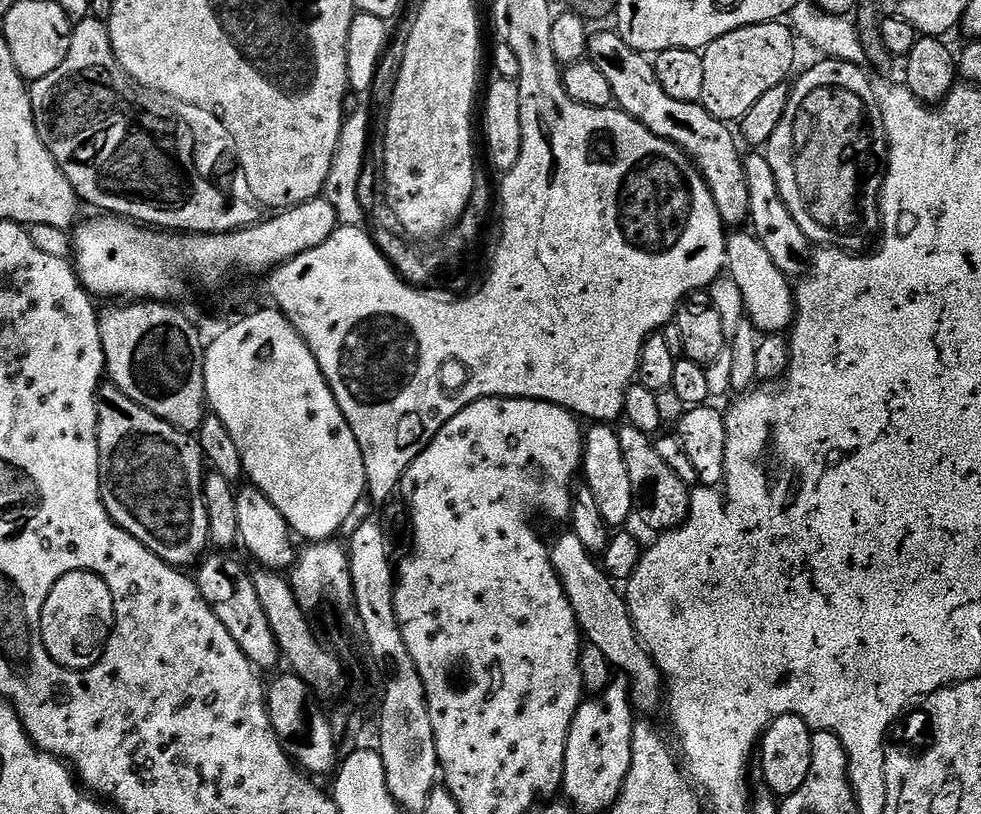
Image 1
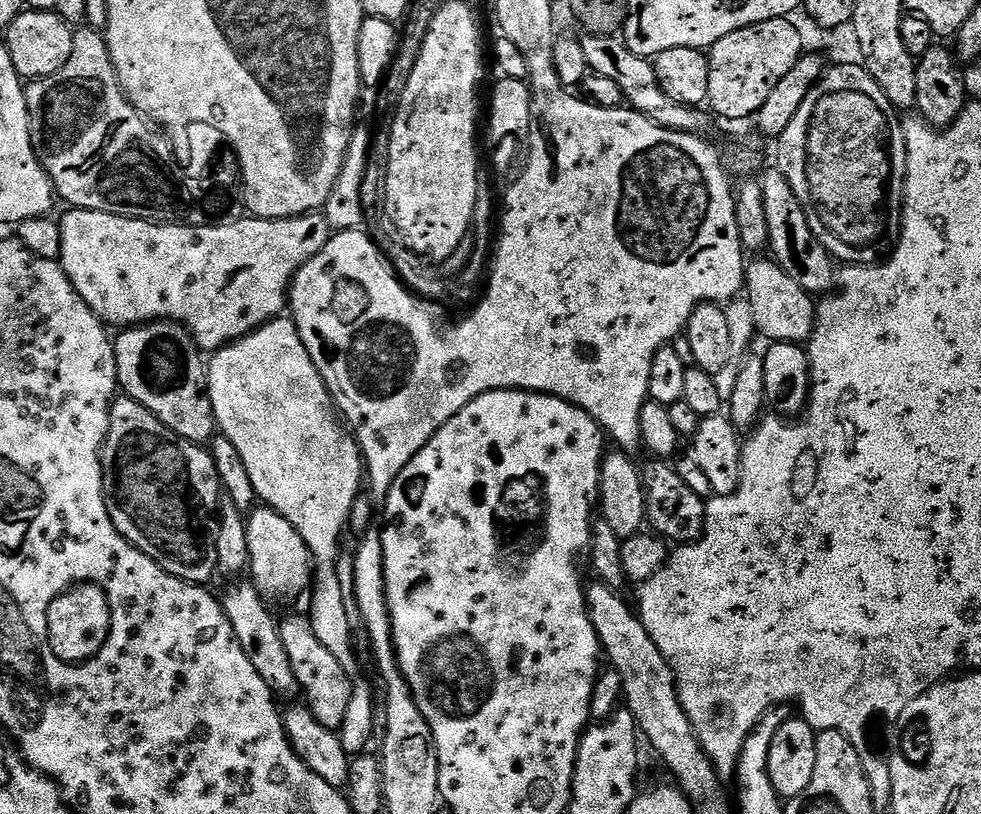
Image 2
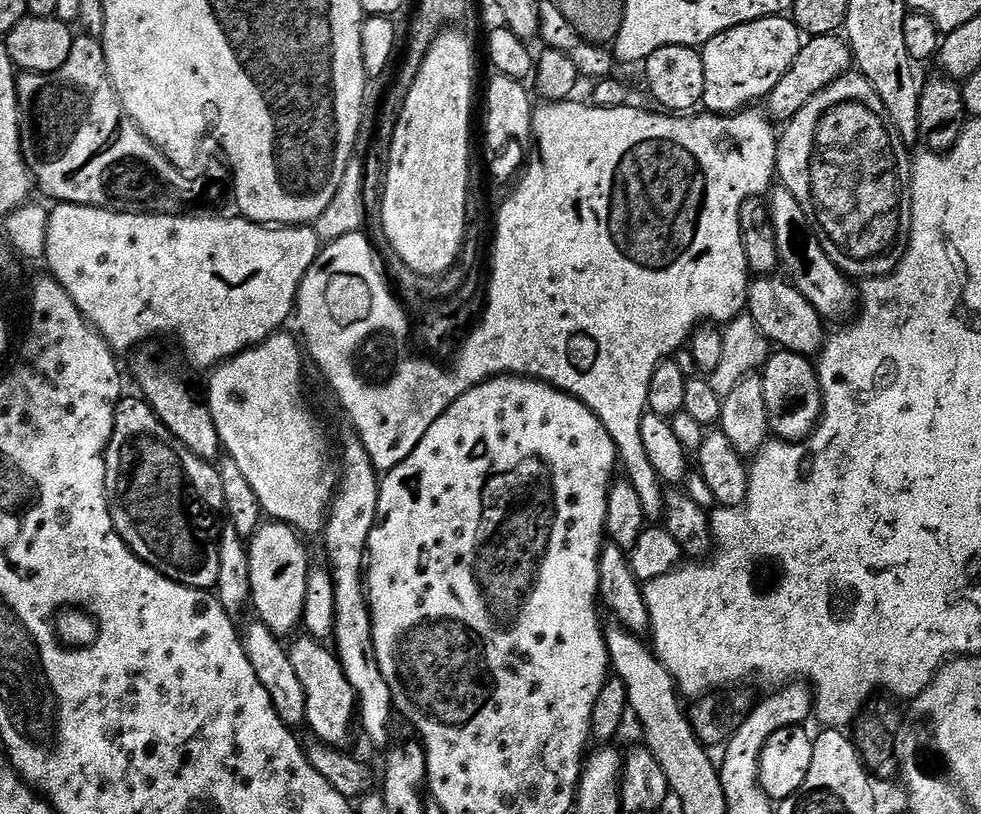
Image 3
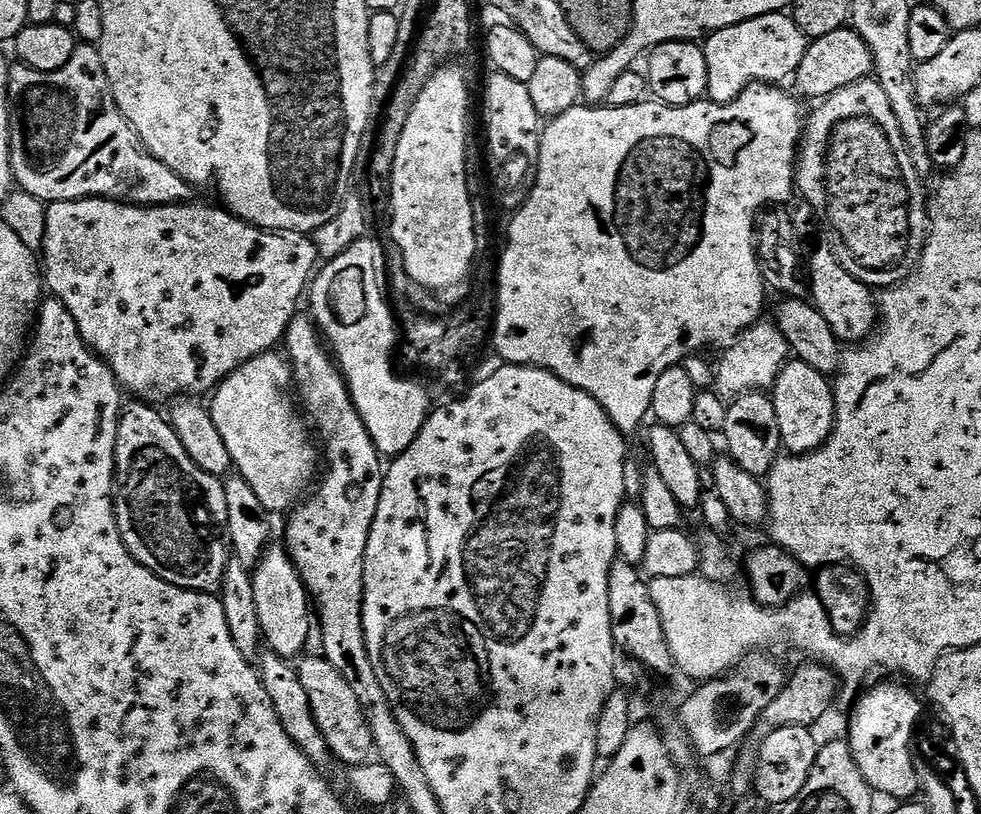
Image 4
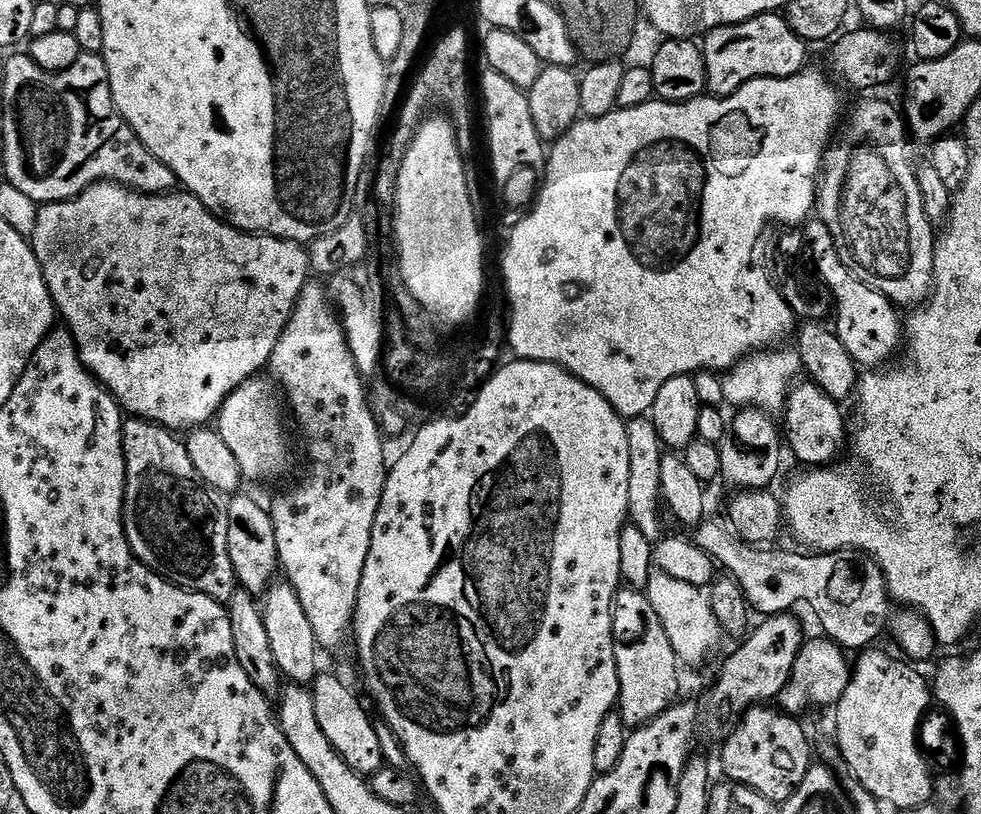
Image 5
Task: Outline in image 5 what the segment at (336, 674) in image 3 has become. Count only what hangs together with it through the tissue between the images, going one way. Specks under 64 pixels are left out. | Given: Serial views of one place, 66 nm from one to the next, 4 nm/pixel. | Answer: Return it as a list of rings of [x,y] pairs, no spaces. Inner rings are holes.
[[[317,675],[310,685],[310,691],[314,698],[314,710],[318,713],[318,722],[326,738],[330,738],[330,746],[334,746],[336,753],[365,778],[385,767],[382,746],[378,746],[376,724],[368,717],[363,702],[336,676]]]

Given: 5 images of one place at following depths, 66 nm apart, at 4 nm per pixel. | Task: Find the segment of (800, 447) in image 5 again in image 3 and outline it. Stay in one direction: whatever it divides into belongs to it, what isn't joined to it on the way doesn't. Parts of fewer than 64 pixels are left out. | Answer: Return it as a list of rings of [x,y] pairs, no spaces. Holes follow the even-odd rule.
[[[785,350],[773,351],[762,368],[765,402],[769,410],[771,431],[785,442],[807,440],[824,415],[824,392],[820,389],[817,365],[807,356]]]

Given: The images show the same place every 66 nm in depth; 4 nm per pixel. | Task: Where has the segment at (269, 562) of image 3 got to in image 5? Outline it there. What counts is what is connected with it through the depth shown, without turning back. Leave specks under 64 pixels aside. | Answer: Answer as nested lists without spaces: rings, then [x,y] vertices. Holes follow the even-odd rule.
[[[286,580],[273,581],[271,587],[264,593],[260,607],[266,624],[266,634],[269,635],[270,648],[274,654],[274,662],[279,668],[281,677],[293,684],[311,685],[318,675],[316,654],[319,654],[320,647],[313,626],[292,584]]]

